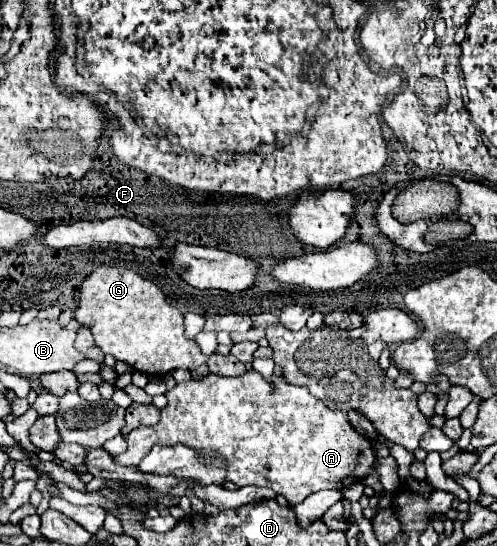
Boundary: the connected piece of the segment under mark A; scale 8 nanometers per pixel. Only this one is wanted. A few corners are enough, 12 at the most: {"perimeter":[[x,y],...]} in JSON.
{"perimeter":[[209,373],[167,393],[117,465],[153,445],[221,457],[291,507],[395,457],[305,387]]}

